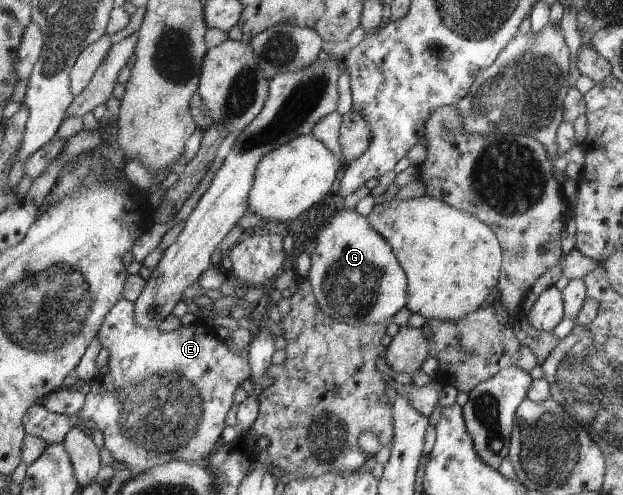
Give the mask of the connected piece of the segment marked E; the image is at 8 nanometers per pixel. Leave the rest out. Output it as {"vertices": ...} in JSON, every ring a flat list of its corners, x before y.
{"vertices":[[121,300,119,304,115,306,103,322,102,328,99,330,98,341,100,341,103,348,109,352,109,366,108,373,101,375,91,381,90,392,86,395,86,403,82,407,82,411,75,416,64,416,62,414,56,414,52,411,48,411,44,405,32,405,27,412,27,415,23,417,23,425,25,426,26,433,34,435,39,439,42,439,47,444,63,443,66,433,70,431,72,427,88,425,93,430,100,430,104,434,105,448,110,451,110,454,114,457,115,461,125,463,132,469,140,469,140,471,147,472,148,469,154,469,158,465,166,464,173,460,181,460,187,463,203,463,208,460,208,455,214,451,216,443,220,441,220,433,224,431,224,419,226,419,226,413,230,411,230,407,234,405,234,391,242,385,242,381,250,378,250,365,246,361,247,354,242,357,244,361,240,361,238,352,230,351,230,347,226,347,228,342,224,341,222,337,216,333,216,328,208,326,204,322,190,323,189,327,181,327,176,331,170,333,160,331,157,328,146,328,140,326,135,319,135,303]]}

